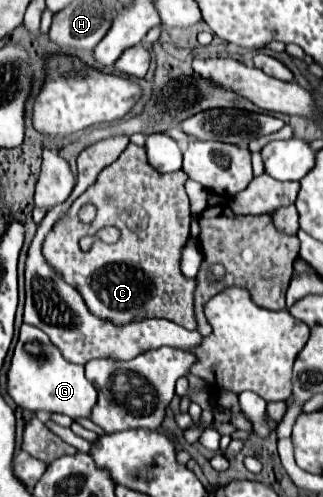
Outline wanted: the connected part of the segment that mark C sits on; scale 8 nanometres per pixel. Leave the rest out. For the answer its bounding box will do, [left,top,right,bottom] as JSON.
[43,144,195,330]

